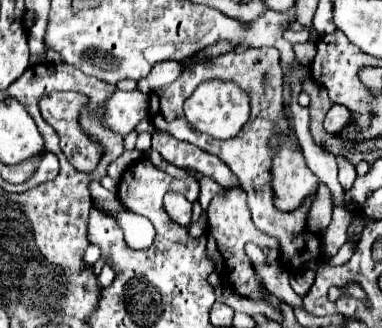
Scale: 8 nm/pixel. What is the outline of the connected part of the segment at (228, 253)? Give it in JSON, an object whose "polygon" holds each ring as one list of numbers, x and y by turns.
{"polygon":[[240,186,224,188,220,194,216,194,212,198,212,202,208,206,208,248,206,248,206,252,212,258,214,270,220,274,222,286,228,288,230,292,240,294,240,296,244,296,248,300,254,300,254,302,264,302,264,304,280,310,280,306,284,302,264,288,262,278,256,274,254,266,248,262,248,256,244,254,244,247,248,242,252,242,260,248,278,248,276,238,266,236,264,232,255,229,250,210,246,208,244,190]]}

